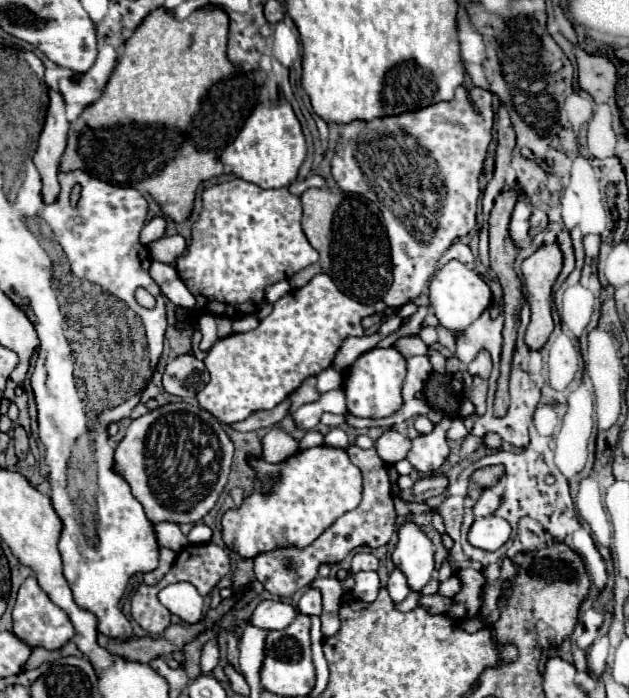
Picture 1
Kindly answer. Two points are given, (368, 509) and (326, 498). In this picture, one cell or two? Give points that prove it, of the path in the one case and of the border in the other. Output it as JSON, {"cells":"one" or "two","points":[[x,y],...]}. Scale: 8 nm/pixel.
{"cells":"two","points":[[303,548],[303,546],[308,546],[311,542],[314,542],[340,515],[355,509],[362,500],[363,475],[360,469],[350,461],[346,450]]}

